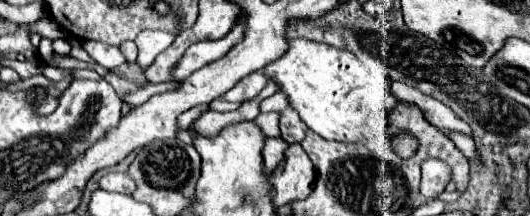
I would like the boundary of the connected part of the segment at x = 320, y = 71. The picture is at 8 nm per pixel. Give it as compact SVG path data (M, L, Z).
M290 38L286 54L262 68L262 74L278 84L302 122L326 140L354 142L366 124L386 128L386 116L398 102L390 92L388 76L374 78L354 54L306 38Z

